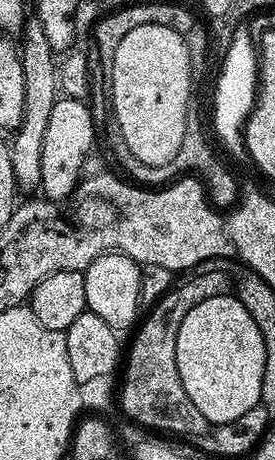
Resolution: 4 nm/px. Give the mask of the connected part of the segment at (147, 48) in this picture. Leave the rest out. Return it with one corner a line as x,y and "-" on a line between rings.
141,25
132,27
124,39
120,39
120,47
116,47
116,55
108,66
110,73
110,93
114,96
114,117
118,120
117,136
126,145
126,150
142,165
160,167
172,159
182,147
185,137
185,123
188,116
186,104
190,101
190,52
186,40
172,27
159,25

